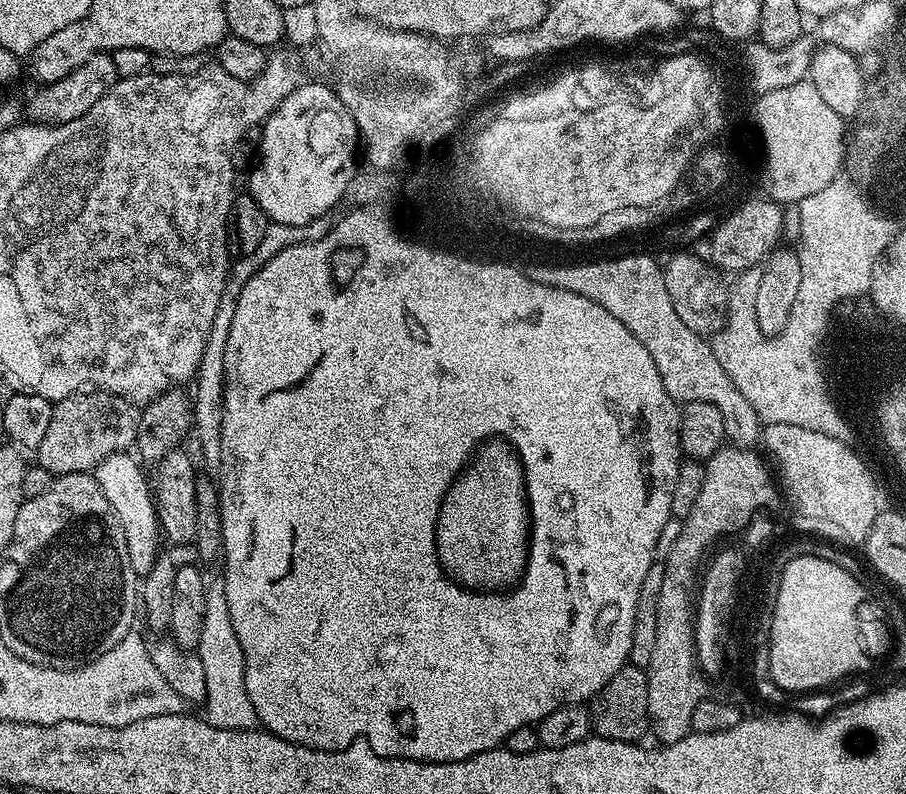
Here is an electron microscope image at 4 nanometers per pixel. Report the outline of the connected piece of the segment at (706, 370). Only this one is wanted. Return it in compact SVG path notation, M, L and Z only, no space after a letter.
M644 254L638 261L592 264L591 267L569 269L563 272L560 282L563 287L577 284L577 293L584 292L584 295L596 297L596 300L600 300L601 304L608 305L612 312L616 312L621 320L629 323L629 328L632 328L632 331L644 340L646 350L654 362L662 386L666 386L666 394L670 394L672 400L684 404L694 401L708 402L716 406L719 413L722 414L722 422L725 423L725 437L733 445L752 448L755 445L755 440L761 439L762 421L760 415L754 410L751 402L742 396L742 390L738 390L738 386L729 378L726 370L722 370L718 366L718 357L715 356L709 341L690 326L686 326L682 319L678 318L678 314L673 312L674 304L667 293L661 265L655 264L651 255Z

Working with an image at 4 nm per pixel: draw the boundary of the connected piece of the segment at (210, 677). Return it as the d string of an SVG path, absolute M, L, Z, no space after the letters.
M216 540L216 552L212 552L212 556L204 556L204 552L196 556L196 565L199 570L199 577L202 578L203 594L206 595L206 610L203 611L202 635L199 638L199 646L196 649L198 658L201 660L202 666L204 667L204 678L206 678L207 696L204 703L204 708L205 710L207 709L208 712L204 714L204 718L208 722L208 724L214 726L216 729L238 729L240 731L251 731L252 729L255 729L257 727L258 721L256 719L256 711L254 710L253 703L250 702L249 695L246 694L244 655L242 654L241 643L238 642L238 636L234 633L234 624L230 619L229 606L227 605L226 601L225 564L226 554L224 540Z

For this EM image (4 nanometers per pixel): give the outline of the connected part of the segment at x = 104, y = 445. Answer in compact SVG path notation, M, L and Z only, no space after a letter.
M85 390L65 400L55 401L50 418L50 426L42 442L34 449L36 460L52 472L53 477L65 476L71 472L92 472L98 465L115 452L128 452L136 443L136 425L138 423L137 405L131 404L126 398L115 396L113 392Z

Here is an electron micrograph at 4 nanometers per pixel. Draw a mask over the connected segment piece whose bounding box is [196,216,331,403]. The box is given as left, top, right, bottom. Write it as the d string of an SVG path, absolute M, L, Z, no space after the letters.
M319 216L306 226L288 226L286 223L270 222L262 241L255 247L244 252L237 261L236 259L229 267L227 284L223 288L221 301L218 302L217 313L214 314L214 323L207 338L207 346L200 359L199 370L196 375L198 390L206 402L219 403L223 399L224 391L224 368L225 368L225 346L229 338L230 326L233 324L234 313L238 306L238 298L241 297L242 287L268 262L277 256L282 250L290 246L309 244L312 241L321 241L329 233L331 222L328 216Z

